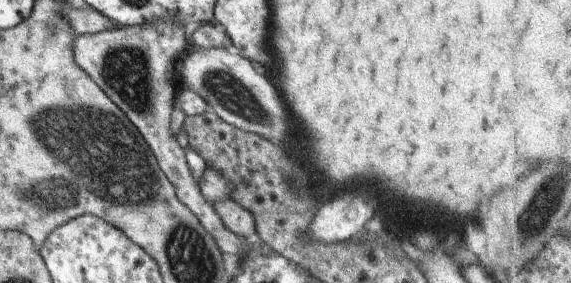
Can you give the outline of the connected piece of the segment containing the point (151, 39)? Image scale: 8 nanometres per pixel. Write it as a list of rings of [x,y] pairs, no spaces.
[[[154,20],[142,26],[116,26],[114,30],[98,32],[98,34],[83,34],[74,38],[74,62],[90,74],[108,96],[114,100],[130,119],[130,122],[140,131],[146,144],[152,150],[162,172],[174,186],[177,197],[198,217],[202,226],[226,252],[226,266],[234,267],[238,256],[244,252],[247,255],[261,254],[261,249],[253,249],[254,238],[238,236],[224,226],[214,206],[201,193],[198,182],[186,160],[186,152],[182,149],[178,136],[170,128],[170,118],[174,110],[176,58],[187,48],[189,33],[180,24]]]

